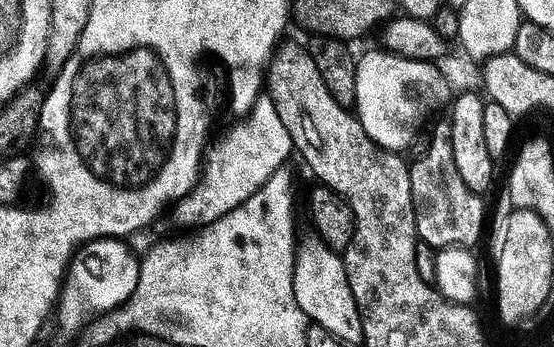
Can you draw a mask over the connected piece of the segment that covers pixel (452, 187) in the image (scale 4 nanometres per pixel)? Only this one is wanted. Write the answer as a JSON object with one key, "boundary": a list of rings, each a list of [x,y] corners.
{"boundary":[[[442,122],[435,130],[426,153],[418,161],[413,161],[410,177],[419,241],[435,250],[477,249],[482,231],[486,228],[487,201],[468,190],[464,178],[460,178],[460,170],[456,170],[456,153],[452,150],[452,126],[449,122]]]}

